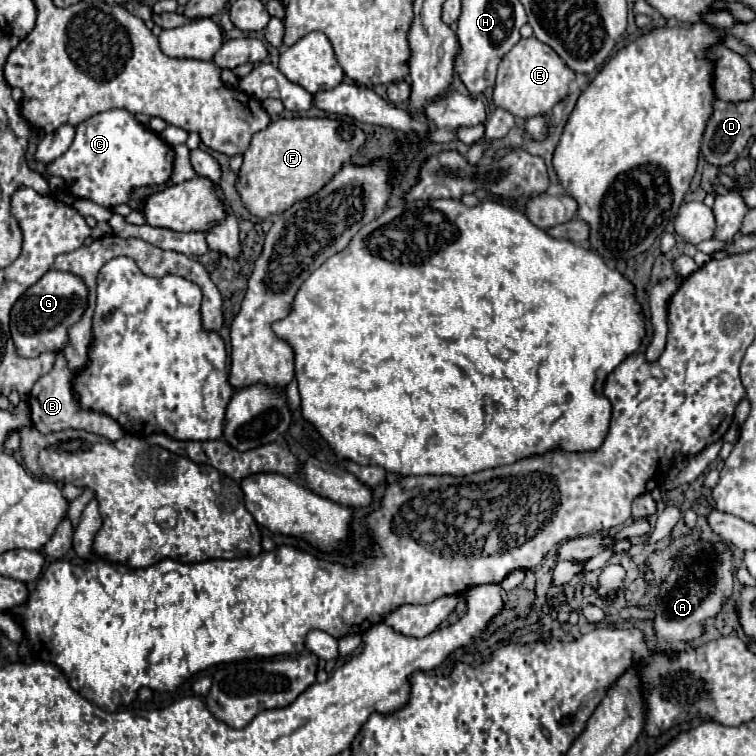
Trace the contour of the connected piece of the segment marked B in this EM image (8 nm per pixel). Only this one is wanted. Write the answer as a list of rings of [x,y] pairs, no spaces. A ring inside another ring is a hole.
[[[59,353],[57,359],[55,359],[55,365],[53,369],[41,377],[33,389],[31,389],[31,395],[29,395],[29,407],[31,407],[31,421],[33,421],[33,427],[37,431],[41,431],[43,435],[47,433],[55,433],[55,431],[61,431],[61,429],[85,429],[89,433],[95,433],[95,435],[103,435],[111,441],[115,439],[121,439],[125,433],[121,429],[121,425],[117,421],[113,421],[111,417],[103,415],[103,413],[95,413],[95,411],[83,411],[73,395],[73,389],[71,389],[71,377],[73,373],[67,369],[67,361],[65,357]]]

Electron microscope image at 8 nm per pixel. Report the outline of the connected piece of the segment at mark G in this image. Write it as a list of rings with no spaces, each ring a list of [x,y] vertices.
[[[47,271],[33,287],[29,287],[11,309],[11,339],[15,343],[17,355],[37,357],[45,351],[59,353],[67,343],[67,327],[81,319],[87,307],[87,287],[85,283],[65,271]]]

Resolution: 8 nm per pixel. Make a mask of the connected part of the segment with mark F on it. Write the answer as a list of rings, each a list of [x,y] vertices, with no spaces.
[[[277,119],[267,129],[253,135],[249,149],[243,153],[243,165],[237,173],[237,193],[245,209],[265,219],[289,209],[293,203],[311,197],[357,153],[365,133],[353,123],[337,119]]]

